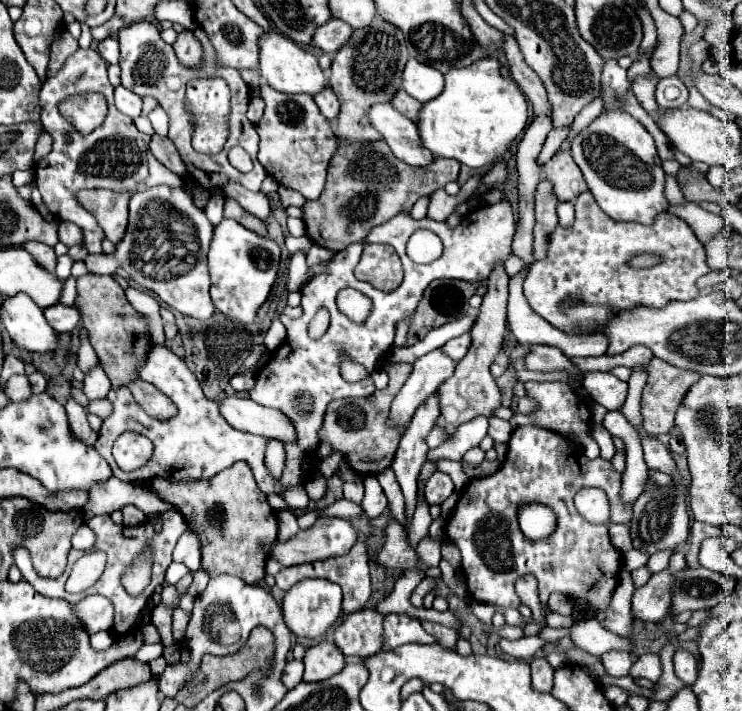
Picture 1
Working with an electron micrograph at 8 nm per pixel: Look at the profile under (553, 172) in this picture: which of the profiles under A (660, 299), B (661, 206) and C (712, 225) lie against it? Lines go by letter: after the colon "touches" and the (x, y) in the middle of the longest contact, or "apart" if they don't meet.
A: touches (580, 194)
B: touches (580, 169)
C: apart

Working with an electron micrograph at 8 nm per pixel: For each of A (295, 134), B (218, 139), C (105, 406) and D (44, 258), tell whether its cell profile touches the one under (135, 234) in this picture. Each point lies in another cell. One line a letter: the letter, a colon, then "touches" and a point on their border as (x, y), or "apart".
A: apart
B: apart
C: apart
D: apart

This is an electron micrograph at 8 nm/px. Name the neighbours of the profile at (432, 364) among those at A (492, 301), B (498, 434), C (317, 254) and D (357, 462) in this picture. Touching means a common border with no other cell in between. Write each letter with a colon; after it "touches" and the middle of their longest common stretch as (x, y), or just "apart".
A: touches (449, 377)
B: apart
C: apart
D: touches (394, 398)

